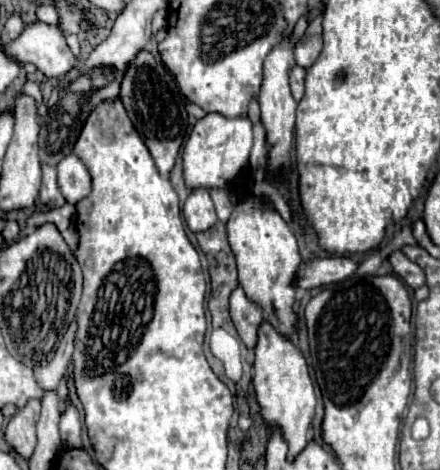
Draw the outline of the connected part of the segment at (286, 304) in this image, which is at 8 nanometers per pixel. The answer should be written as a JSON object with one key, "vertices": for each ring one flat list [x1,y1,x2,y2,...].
{"vertices":[[246,196,242,198,230,220,228,220,228,242,236,256,238,264,238,282,244,288,246,296,260,304,264,310,264,318,284,336,290,336,296,326,296,314,292,310,294,304,294,276,302,262,298,242,290,226,282,220,282,216,260,198]]}

